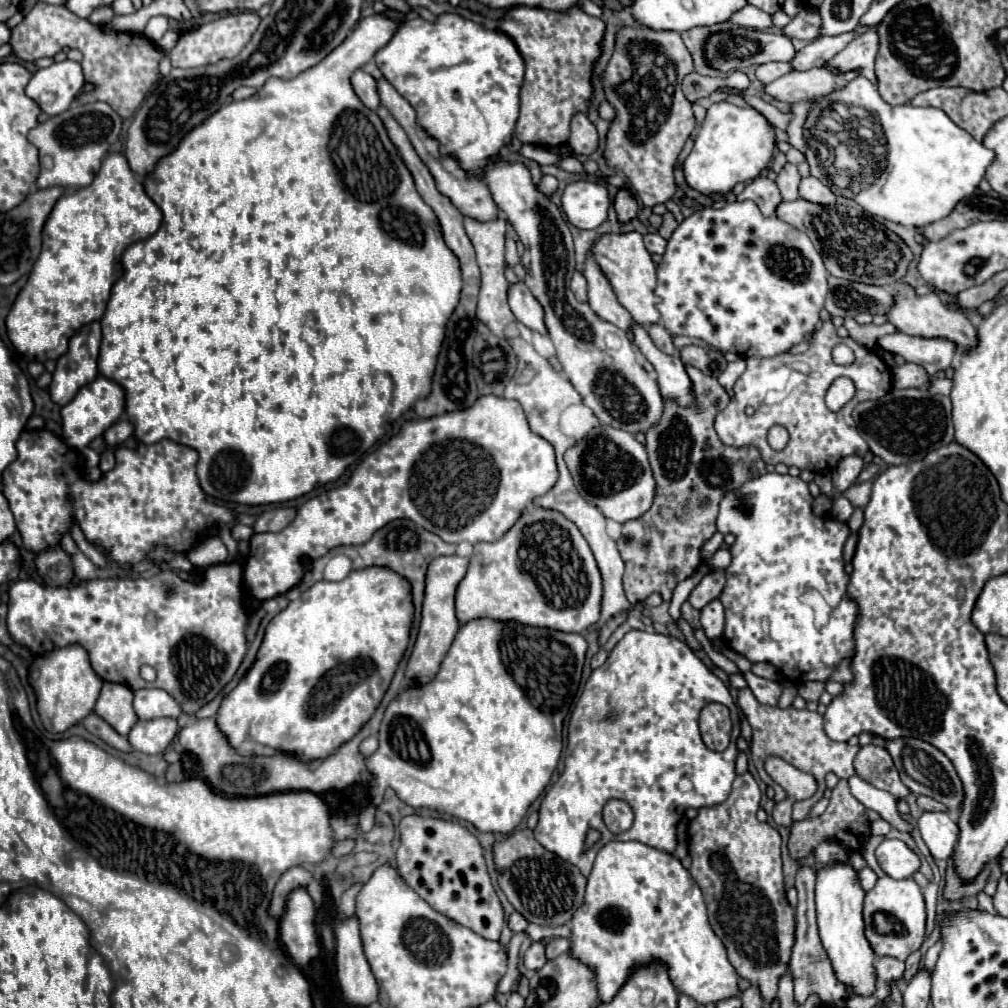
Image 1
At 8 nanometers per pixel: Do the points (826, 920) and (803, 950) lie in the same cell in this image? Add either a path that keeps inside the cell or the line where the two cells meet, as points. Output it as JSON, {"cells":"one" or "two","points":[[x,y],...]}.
{"cells":"two","points":[[816,869],[814,899],[819,936],[821,937],[822,947],[835,969],[837,978],[845,985]]}

